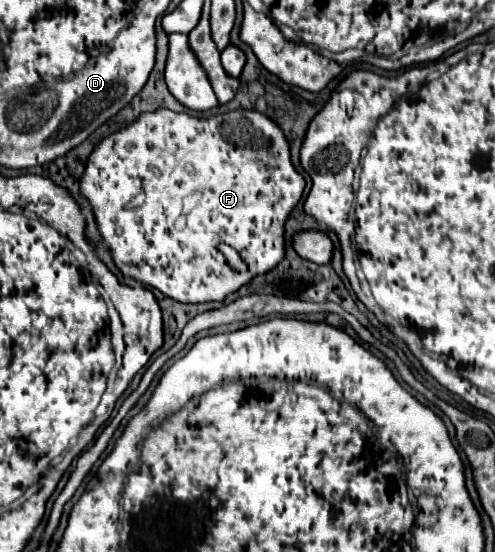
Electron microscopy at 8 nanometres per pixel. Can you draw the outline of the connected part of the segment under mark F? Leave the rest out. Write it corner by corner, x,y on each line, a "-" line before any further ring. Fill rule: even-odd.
160,108
152,114
142,114
138,120
134,120
130,126
126,126
120,132
114,132
106,140
102,140
94,152
88,158
88,166
84,172
84,178
80,182
82,194
90,200
94,206
96,222
100,228
102,238
106,240
108,248
112,250
112,258
116,266
122,270
122,274
140,280
146,286
158,288
162,294
178,300
178,302
210,302
210,300
224,300
230,292
236,292
240,286
250,282
256,274
272,270
282,258
284,258
284,222
290,214
290,210
296,206
296,202
302,196
304,190
304,178
294,170
290,162
290,148
284,140
282,130
264,114
260,112
248,112
248,110
234,110
222,116
212,118
194,118
188,114
176,114
172,110
-
218,244
228,244
236,248
240,258
246,262
246,272
236,272
226,264
226,258
216,250

